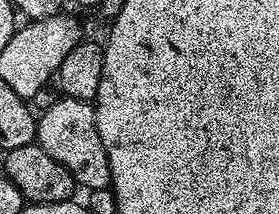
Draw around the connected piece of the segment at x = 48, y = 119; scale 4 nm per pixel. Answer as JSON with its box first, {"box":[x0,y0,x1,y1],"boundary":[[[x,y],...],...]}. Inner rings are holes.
{"box":[36,96,110,191],"boundary":[[[59,96],[52,108],[37,115],[36,121],[36,145],[44,148],[44,152],[56,160],[56,164],[64,164],[83,191],[110,188],[108,152],[104,152],[104,144],[100,144],[100,132],[96,132],[93,102]]]}

